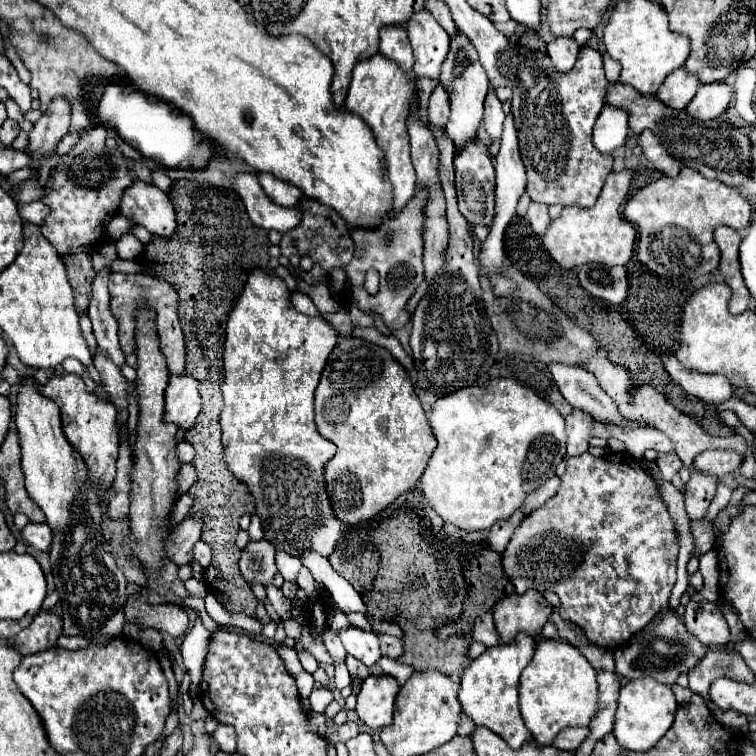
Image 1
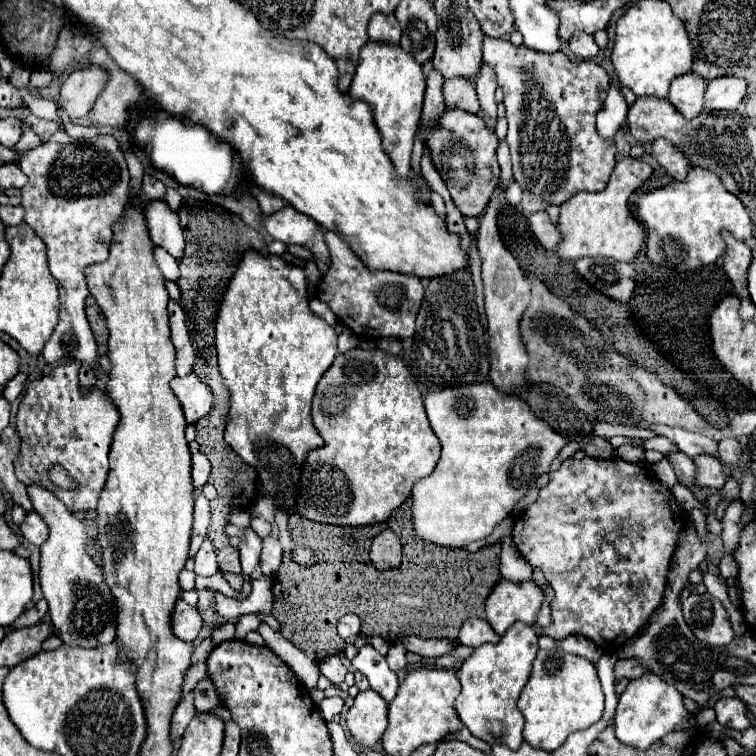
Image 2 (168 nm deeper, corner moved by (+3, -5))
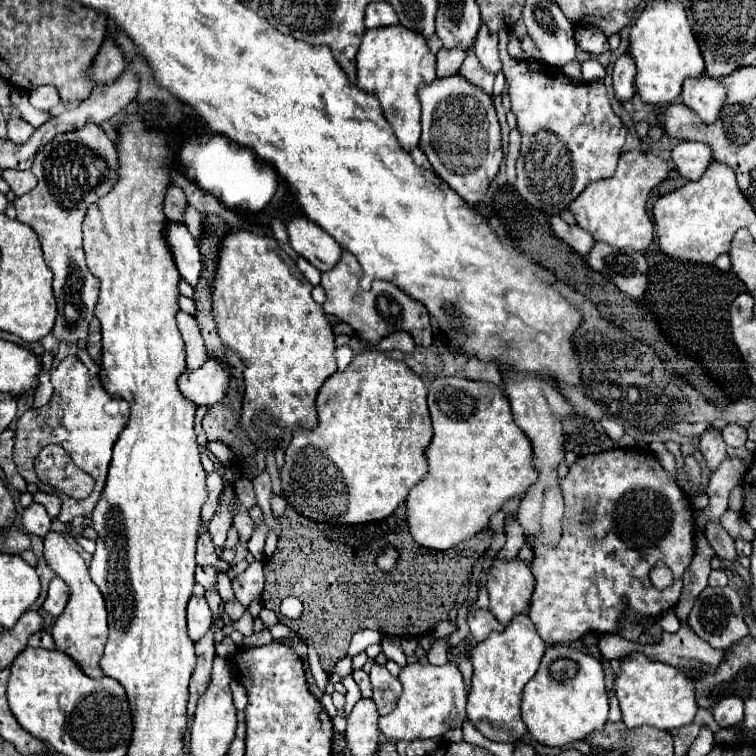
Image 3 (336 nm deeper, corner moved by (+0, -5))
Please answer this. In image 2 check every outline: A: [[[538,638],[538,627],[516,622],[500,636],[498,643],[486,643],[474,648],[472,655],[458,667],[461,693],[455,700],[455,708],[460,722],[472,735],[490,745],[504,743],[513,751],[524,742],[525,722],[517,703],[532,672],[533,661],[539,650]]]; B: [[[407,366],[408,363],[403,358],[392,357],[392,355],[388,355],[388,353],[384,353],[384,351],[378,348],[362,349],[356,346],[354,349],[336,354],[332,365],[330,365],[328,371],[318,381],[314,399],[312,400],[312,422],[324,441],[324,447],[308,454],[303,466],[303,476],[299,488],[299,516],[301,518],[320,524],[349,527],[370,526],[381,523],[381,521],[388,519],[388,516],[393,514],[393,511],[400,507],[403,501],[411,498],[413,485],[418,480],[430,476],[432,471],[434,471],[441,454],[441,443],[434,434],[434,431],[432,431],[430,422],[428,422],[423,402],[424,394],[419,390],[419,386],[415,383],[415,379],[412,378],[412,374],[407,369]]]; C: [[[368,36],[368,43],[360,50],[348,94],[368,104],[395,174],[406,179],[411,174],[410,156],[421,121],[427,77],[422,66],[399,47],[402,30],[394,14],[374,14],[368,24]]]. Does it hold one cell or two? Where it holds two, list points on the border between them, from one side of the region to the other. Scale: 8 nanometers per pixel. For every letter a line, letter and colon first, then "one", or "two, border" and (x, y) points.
A: one
B: one
C: two, border (369, 41), (384, 43), (398, 44)

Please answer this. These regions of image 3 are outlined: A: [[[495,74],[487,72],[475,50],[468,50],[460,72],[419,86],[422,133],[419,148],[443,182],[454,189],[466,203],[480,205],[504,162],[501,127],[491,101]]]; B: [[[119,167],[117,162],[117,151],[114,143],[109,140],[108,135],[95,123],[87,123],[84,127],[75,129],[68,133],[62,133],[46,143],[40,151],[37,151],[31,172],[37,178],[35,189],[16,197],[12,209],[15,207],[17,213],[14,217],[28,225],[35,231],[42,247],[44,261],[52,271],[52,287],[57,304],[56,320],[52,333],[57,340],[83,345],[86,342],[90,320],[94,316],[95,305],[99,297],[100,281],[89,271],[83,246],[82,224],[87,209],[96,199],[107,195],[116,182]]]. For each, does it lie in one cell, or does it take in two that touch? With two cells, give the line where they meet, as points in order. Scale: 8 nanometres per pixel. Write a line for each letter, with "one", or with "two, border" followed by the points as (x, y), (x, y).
A: two, border (460, 71), (466, 78), (491, 95)
B: one

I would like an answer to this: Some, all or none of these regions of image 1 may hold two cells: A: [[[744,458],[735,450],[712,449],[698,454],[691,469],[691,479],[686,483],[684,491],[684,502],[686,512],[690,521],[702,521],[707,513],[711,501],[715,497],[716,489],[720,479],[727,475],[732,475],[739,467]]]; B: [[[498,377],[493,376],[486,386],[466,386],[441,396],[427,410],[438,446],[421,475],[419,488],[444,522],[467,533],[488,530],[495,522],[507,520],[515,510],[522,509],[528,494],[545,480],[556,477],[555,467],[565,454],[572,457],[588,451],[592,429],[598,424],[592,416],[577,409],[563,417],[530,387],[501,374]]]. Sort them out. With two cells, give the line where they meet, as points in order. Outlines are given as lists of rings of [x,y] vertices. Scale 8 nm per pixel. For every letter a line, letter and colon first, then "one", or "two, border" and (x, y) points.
A: two, border (692, 469), (714, 474), (719, 479)
B: two, border (566, 417), (564, 426), (566, 453)

